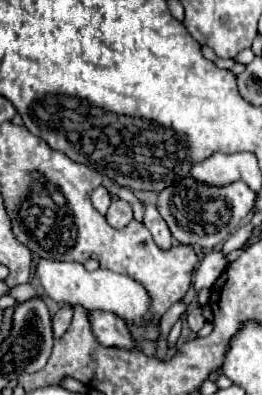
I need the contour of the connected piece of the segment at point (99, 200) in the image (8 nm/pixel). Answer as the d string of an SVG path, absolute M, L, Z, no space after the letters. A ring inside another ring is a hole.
M98 186L92 194L90 194L90 200L92 200L92 206L100 212L100 214L106 214L108 206L110 206L110 192L104 188L104 186Z

